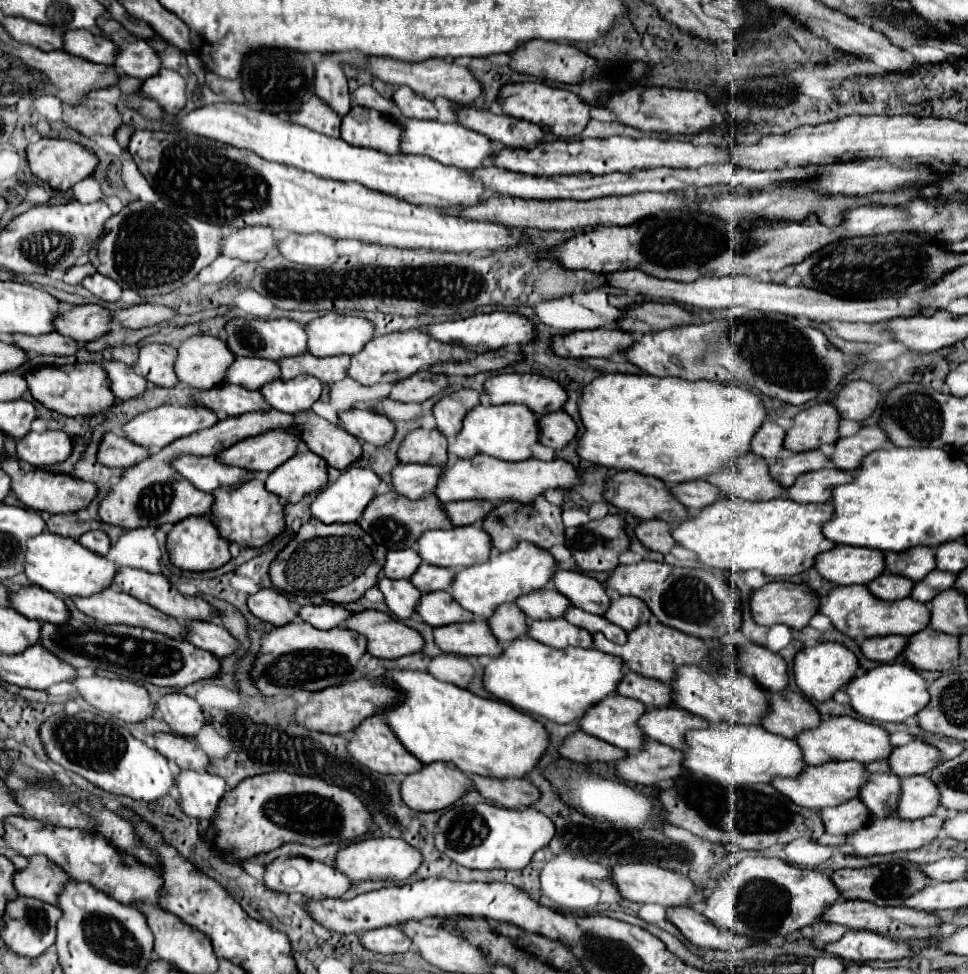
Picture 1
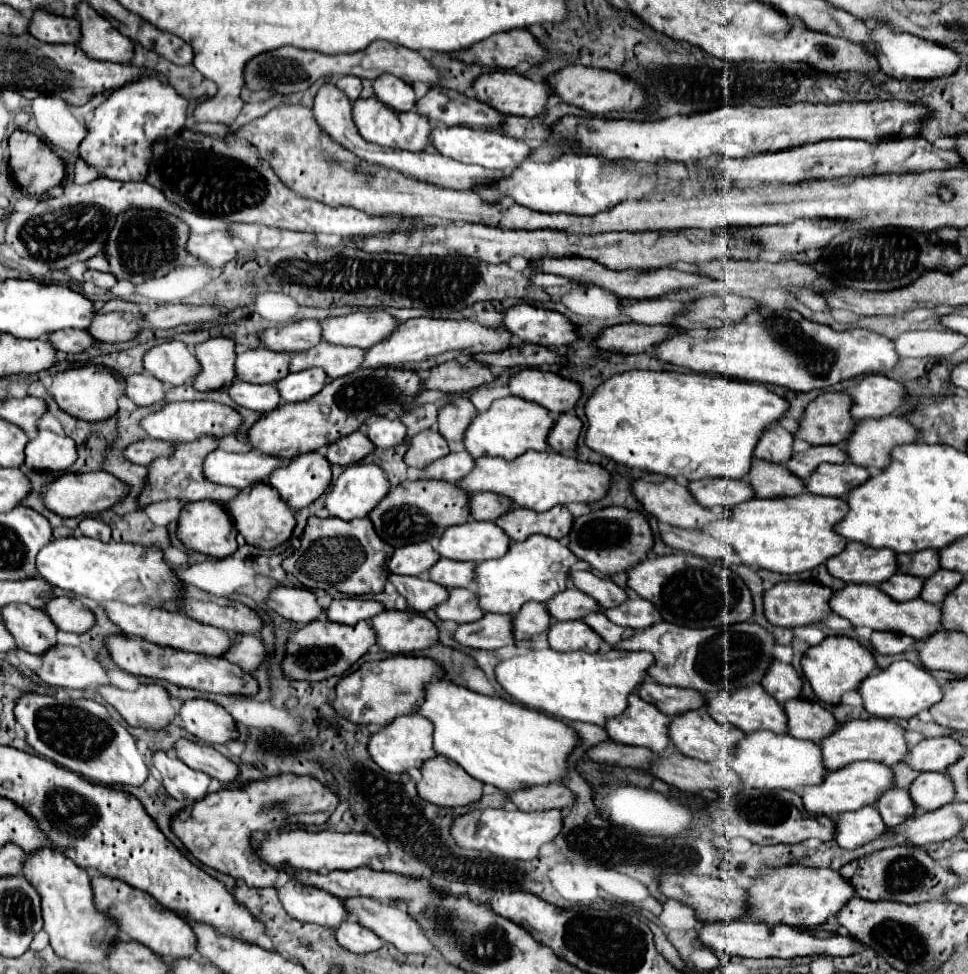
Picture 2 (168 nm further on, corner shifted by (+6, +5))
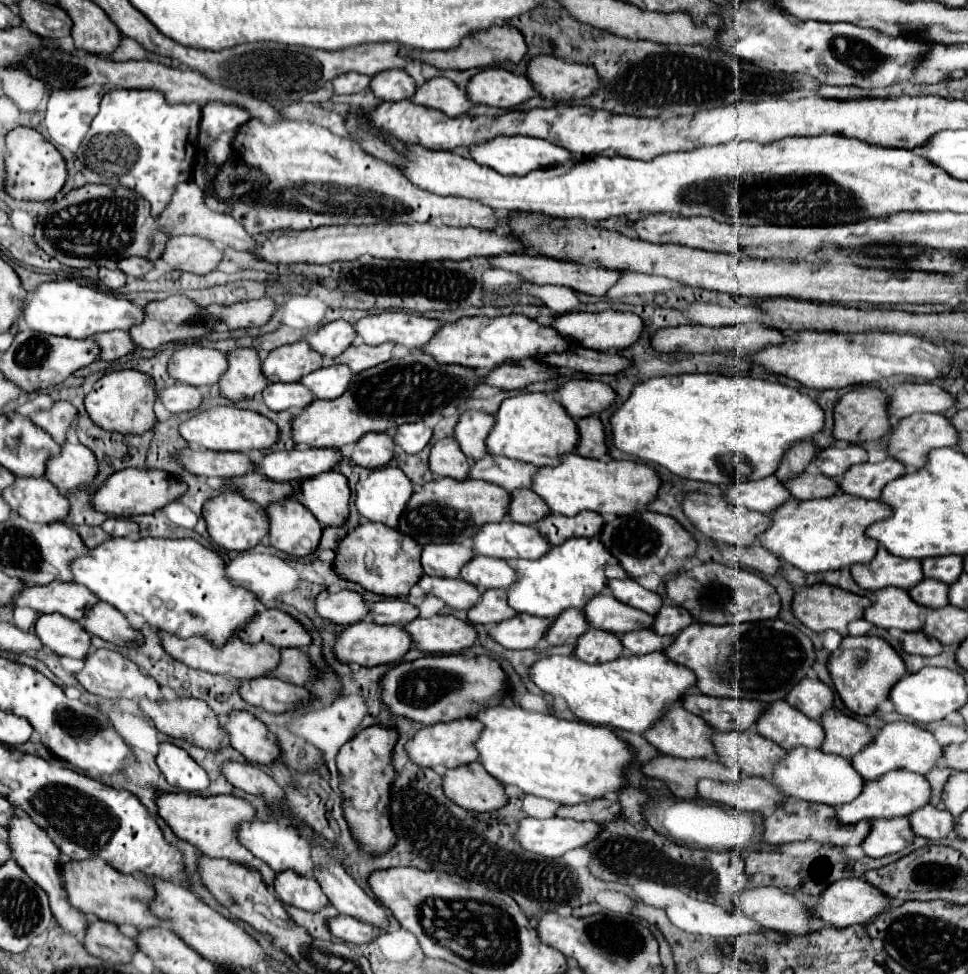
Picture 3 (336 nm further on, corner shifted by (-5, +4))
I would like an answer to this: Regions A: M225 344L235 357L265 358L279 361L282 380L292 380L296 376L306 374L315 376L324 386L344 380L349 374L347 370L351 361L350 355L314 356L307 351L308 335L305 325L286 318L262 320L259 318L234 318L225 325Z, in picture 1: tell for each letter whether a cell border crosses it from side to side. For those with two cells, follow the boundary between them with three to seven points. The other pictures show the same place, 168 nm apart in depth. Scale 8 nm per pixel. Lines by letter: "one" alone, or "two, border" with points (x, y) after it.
A: two, border (306, 351), (292, 355), (278, 360)

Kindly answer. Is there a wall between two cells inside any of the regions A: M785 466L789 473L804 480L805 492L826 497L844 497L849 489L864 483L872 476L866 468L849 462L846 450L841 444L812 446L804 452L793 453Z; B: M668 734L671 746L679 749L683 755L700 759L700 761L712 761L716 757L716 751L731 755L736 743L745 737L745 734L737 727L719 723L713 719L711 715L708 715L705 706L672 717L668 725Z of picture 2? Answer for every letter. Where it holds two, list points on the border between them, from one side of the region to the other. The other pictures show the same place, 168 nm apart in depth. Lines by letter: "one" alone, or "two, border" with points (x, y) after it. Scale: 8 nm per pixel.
A: two, border (848, 462), (822, 462), (803, 479)
B: one

